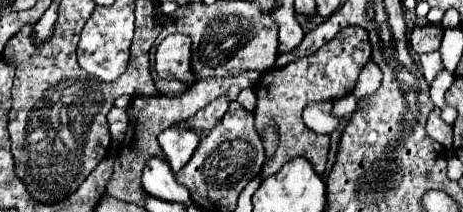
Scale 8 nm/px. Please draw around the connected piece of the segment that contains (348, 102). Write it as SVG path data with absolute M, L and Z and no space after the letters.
M347 94L345 98L339 98L333 102L333 110L331 114L337 116L337 118L349 118L353 114L353 110L357 108L355 104L355 98L351 98L351 94Z

